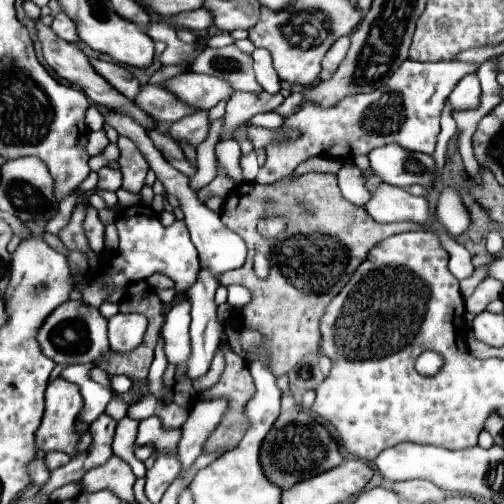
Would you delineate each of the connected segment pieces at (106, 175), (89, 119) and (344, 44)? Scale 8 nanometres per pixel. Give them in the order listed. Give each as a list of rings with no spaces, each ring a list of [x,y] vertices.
[[[102,168],[98,174],[100,174],[100,180],[98,180],[98,188],[116,192],[116,190],[122,186],[122,172],[120,172],[120,170]]]
[[[90,106],[88,108],[88,114],[86,114],[86,124],[88,124],[88,128],[90,130],[102,130],[102,126],[104,126],[104,116],[102,116],[102,112],[98,110],[98,106]]]
[[[348,36],[338,38],[338,40],[330,46],[330,50],[326,52],[326,56],[324,56],[324,60],[322,60],[322,74],[320,74],[322,80],[328,80],[328,78],[338,70],[340,62],[344,60],[344,56],[346,56],[346,52],[348,52],[348,46],[350,46],[350,38],[348,38]]]

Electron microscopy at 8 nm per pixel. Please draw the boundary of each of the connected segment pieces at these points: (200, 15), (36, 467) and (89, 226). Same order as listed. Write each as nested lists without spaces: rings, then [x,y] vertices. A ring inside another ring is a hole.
[[[204,8],[192,10],[192,12],[180,12],[178,16],[172,18],[172,24],[178,28],[188,28],[192,32],[198,32],[212,26],[212,14]]]
[[[34,460],[30,468],[32,468],[32,470],[30,470],[30,478],[32,478],[32,482],[34,482],[36,486],[42,486],[42,484],[48,482],[50,470],[48,470],[48,466],[46,466],[44,460]]]
[[[86,208],[86,218],[84,218],[84,232],[86,238],[92,246],[94,252],[102,252],[104,250],[104,224],[98,218],[96,208]]]

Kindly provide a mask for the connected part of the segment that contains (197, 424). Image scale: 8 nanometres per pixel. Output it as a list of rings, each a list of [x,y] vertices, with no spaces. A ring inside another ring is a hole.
[[[198,396],[196,404],[190,408],[188,420],[182,426],[182,440],[178,446],[178,460],[182,464],[182,474],[202,454],[202,444],[222,420],[226,406],[228,402],[222,398],[208,402],[208,400],[202,400],[202,396]]]

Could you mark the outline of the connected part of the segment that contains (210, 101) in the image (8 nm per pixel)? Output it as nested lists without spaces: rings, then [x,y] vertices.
[[[190,70],[164,82],[162,86],[166,86],[186,104],[194,108],[204,108],[204,110],[210,110],[220,100],[228,100],[234,94],[234,88],[226,80],[220,80],[216,76],[196,74]]]

